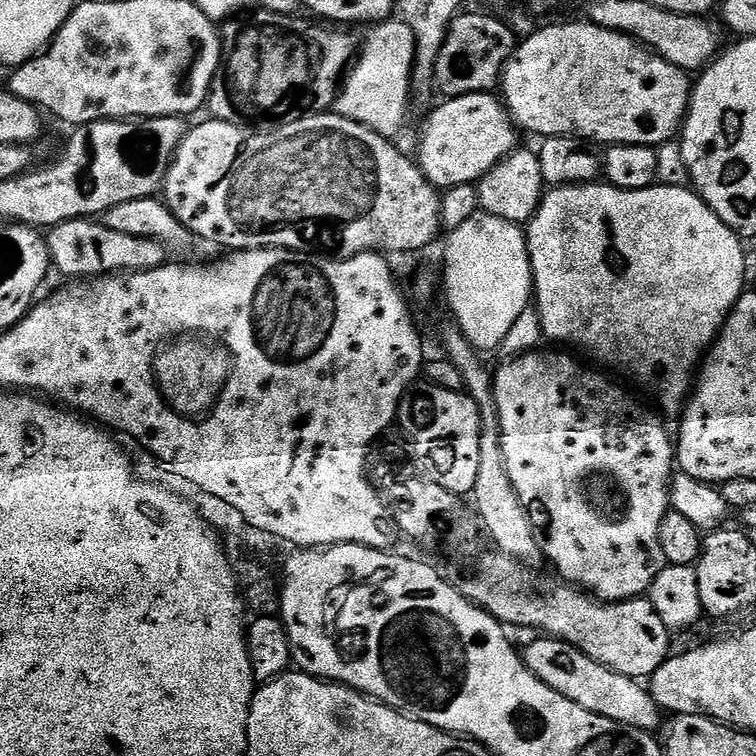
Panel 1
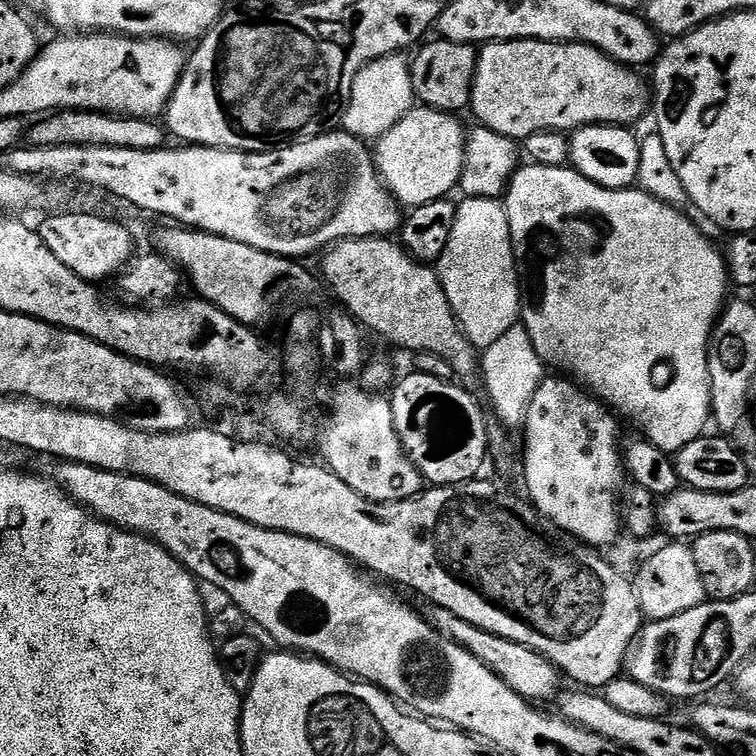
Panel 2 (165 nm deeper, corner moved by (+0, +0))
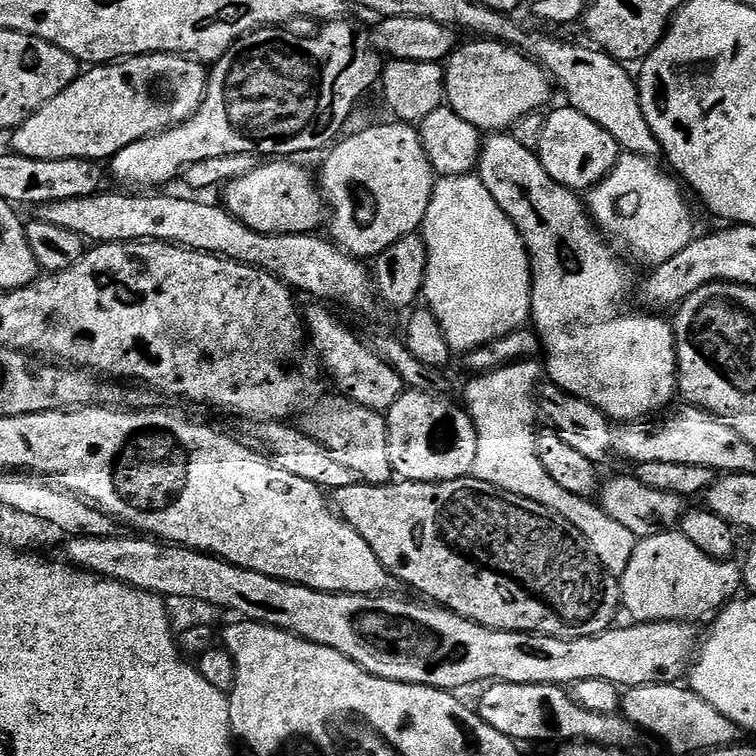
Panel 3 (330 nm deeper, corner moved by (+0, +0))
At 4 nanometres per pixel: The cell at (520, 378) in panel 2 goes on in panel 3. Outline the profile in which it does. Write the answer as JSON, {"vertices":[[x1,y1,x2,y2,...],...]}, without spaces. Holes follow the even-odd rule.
{"vertices":[[535,359,518,360,515,364,504,364,491,372,473,375,471,379,464,388,463,400,476,427,476,453,471,475,482,482,490,482,490,486,518,494,518,498,530,498,530,502,546,506,553,517,574,526,583,534,585,542,592,547,592,553,608,575,617,578,623,576,626,566,630,566,638,537,626,530,622,522,614,522,614,518,610,518,599,503,562,490,543,469,535,453,538,431,536,394,542,380,541,365]]}

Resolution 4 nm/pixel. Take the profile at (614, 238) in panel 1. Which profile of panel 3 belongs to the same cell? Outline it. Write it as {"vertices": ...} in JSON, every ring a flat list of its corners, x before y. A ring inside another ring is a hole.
{"vertices":[[492,134,483,141,480,150,478,175,480,181,486,186,486,190,490,190,490,194,496,199,500,209,507,214,510,222,516,227,518,234,524,240,524,249,528,252,528,263,532,265,532,311,530,320,535,331,539,333,540,343,543,345,542,357,544,356,544,360,542,359,542,364,546,369,547,379,562,390,590,402,590,406,602,410,604,415,612,422,627,422,647,418,669,407,678,392,676,334,673,325,669,321,667,324,660,316,643,316,640,312,620,312,620,303,627,298,628,291,632,288,632,272,616,257,615,250,617,251,617,249,609,243,605,233,596,227,585,201,571,188,554,182,554,178,550,178,550,174,546,174,539,155,533,149,526,147,522,141,517,140,515,135,512,134]]}

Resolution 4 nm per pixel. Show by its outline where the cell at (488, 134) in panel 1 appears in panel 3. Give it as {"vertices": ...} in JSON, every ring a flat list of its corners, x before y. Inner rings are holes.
{"vertices":[[391,123,364,128,353,136,345,135,327,153,329,156,324,160,324,169,318,172,320,190,330,209,330,219,326,224,326,228,332,231,330,239,336,247,357,258,375,258,386,250,386,246,398,242,398,238,417,231,423,225,424,215,430,206,432,187,438,179,426,158,419,131,410,124]]}

